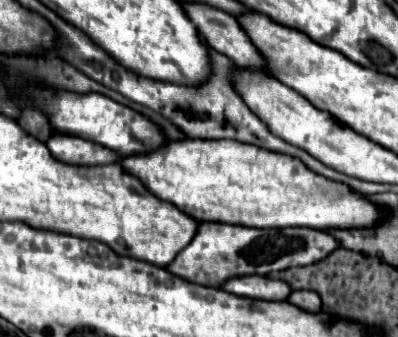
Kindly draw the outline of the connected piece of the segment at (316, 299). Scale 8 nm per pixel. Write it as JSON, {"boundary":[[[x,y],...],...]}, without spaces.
{"boundary":[[[296,290],[288,298],[292,304],[298,304],[300,308],[308,312],[320,312],[320,296],[310,292],[310,290]]]}

